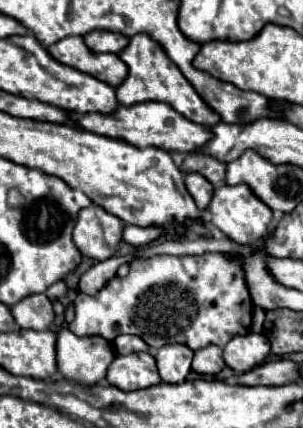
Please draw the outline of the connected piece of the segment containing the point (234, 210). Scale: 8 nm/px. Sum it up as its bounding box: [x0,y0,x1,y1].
[208,184,272,244]

